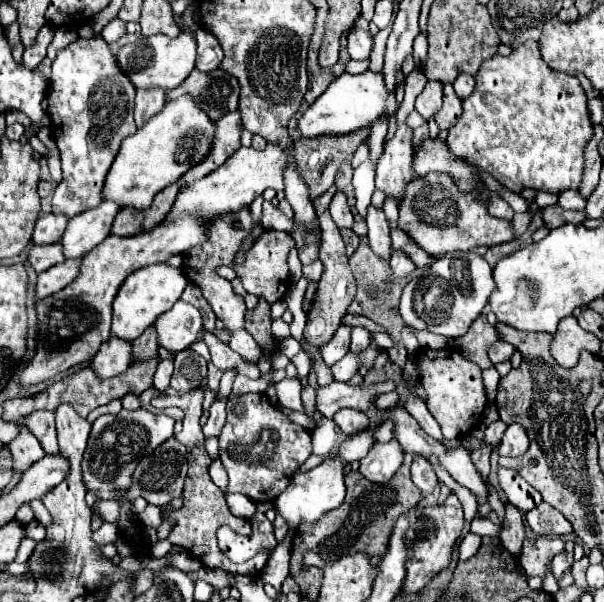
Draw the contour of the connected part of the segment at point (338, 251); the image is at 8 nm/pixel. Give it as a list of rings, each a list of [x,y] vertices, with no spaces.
[[[332,186],[326,194],[322,194],[322,196],[318,196],[314,200],[314,208],[316,208],[318,224],[320,224],[320,260],[324,264],[324,274],[322,274],[322,278],[318,282],[318,292],[316,292],[318,302],[308,312],[308,322],[306,322],[306,328],[304,328],[304,338],[310,344],[314,344],[316,348],[324,346],[326,342],[330,342],[330,336],[334,336],[334,330],[338,330],[338,326],[342,322],[342,316],[346,314],[346,308],[354,300],[354,294],[356,294],[356,282],[354,282],[354,276],[352,276],[350,266],[348,266],[348,258],[346,258],[346,252],[344,252],[344,240],[342,240],[340,230],[334,224],[330,212],[328,212],[330,200],[336,194],[336,190],[338,188]]]

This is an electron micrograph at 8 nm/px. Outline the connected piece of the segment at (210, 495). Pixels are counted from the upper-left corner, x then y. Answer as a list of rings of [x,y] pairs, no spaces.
[[[202,380],[198,388],[186,392],[180,396],[168,396],[168,394],[157,394],[151,400],[151,404],[156,408],[167,408],[167,406],[179,406],[184,410],[186,418],[184,418],[184,430],[180,434],[176,434],[176,438],[188,448],[188,476],[186,476],[186,484],[184,484],[184,506],[180,510],[174,510],[170,512],[170,518],[176,520],[176,526],[172,528],[168,540],[176,546],[182,546],[184,550],[188,550],[194,558],[198,558],[202,562],[204,568],[208,570],[224,570],[228,574],[242,574],[242,576],[250,576],[250,578],[258,578],[266,566],[266,560],[268,560],[268,552],[266,550],[260,550],[254,558],[250,558],[248,562],[244,564],[234,564],[230,562],[218,548],[218,542],[216,542],[216,530],[220,526],[230,526],[236,534],[244,534],[244,536],[250,536],[252,534],[252,524],[250,520],[246,518],[238,518],[234,516],[228,506],[226,506],[226,500],[224,500],[224,494],[220,492],[220,488],[212,482],[210,474],[208,474],[208,468],[212,464],[206,448],[204,448],[204,436],[202,436],[202,428],[198,424],[200,416],[202,416],[202,400],[204,400],[204,390],[206,390],[206,382],[208,380]]]

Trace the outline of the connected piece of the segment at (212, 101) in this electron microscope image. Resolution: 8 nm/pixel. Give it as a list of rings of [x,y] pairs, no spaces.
[[[194,70],[178,88],[166,92],[166,100],[174,100],[178,96],[192,96],[206,114],[210,114],[210,120],[218,120],[226,112],[232,112],[238,108],[238,94],[240,86],[238,80],[222,70],[214,74],[204,74]]]

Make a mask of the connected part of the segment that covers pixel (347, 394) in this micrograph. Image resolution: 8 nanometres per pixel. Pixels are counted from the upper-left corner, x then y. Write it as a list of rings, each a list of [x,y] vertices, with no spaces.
[[[392,380],[370,386],[350,386],[346,382],[332,382],[330,386],[318,390],[316,408],[326,418],[332,418],[342,408],[358,408],[366,412],[370,406],[374,406],[380,394],[392,392],[394,388],[396,384]]]

